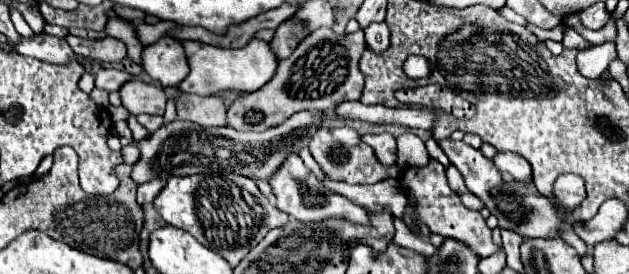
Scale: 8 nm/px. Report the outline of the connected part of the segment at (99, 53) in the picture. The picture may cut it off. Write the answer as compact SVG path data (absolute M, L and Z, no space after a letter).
M66 36L66 42L70 44L70 48L84 58L92 58L92 60L100 60L100 62L120 62L126 58L126 44L122 40L116 38L102 38L102 40L84 40L84 38L76 38L76 36Z

